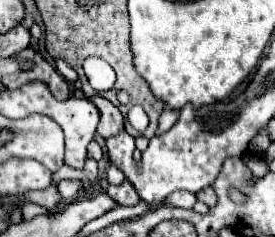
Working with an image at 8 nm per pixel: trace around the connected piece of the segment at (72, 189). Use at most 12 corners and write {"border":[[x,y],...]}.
{"border":[[60,181],[58,191],[64,203],[72,203],[80,181]]}

